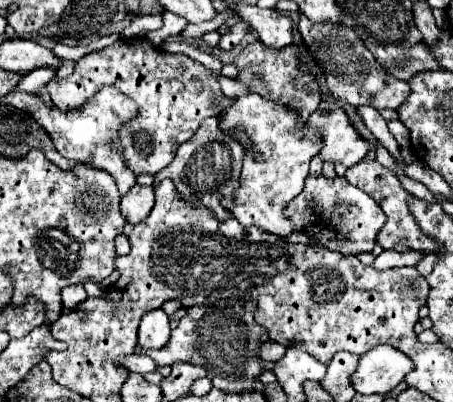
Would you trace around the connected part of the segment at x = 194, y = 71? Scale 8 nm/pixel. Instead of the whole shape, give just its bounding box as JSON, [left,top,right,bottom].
[46,38,218,176]

